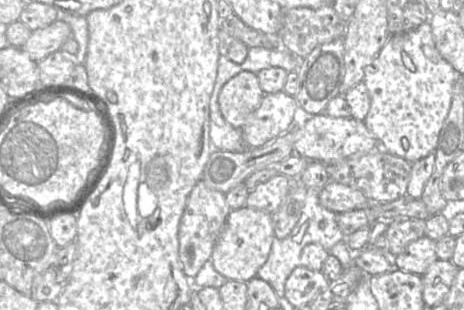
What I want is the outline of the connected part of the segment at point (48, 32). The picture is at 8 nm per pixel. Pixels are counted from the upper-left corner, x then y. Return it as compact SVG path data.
M56 20L50 25L36 29L21 47L36 62L47 58L60 50L62 45L72 36L71 27L63 20Z

